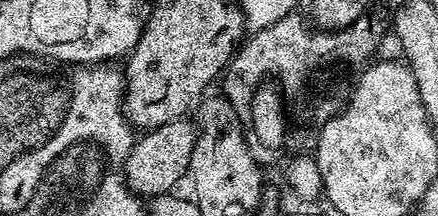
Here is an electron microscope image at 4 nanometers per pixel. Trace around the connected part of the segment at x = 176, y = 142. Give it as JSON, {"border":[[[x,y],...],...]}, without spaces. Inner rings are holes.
{"border":[[[180,119],[178,121],[170,121],[156,129],[146,130],[132,145],[129,155],[123,164],[123,180],[126,181],[131,192],[139,194],[140,198],[150,199],[152,197],[159,197],[162,193],[172,192],[176,187],[175,184],[179,180],[188,176],[191,167],[191,152],[195,146],[195,139],[197,133],[187,119]]]}

